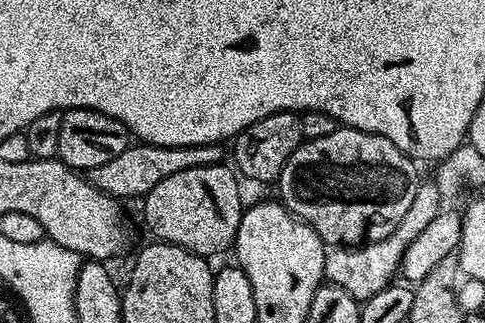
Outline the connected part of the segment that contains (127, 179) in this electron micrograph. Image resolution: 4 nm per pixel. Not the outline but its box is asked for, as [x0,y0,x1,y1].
[89,142,224,199]

